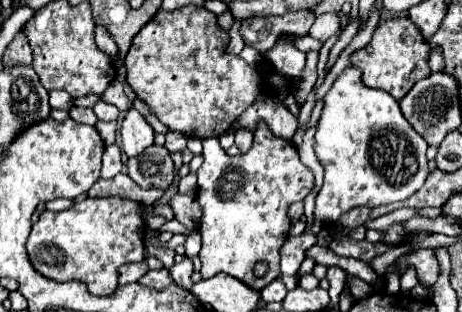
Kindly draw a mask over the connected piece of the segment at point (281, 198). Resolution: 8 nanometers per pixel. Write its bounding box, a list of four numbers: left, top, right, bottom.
[197,125,315,291]

